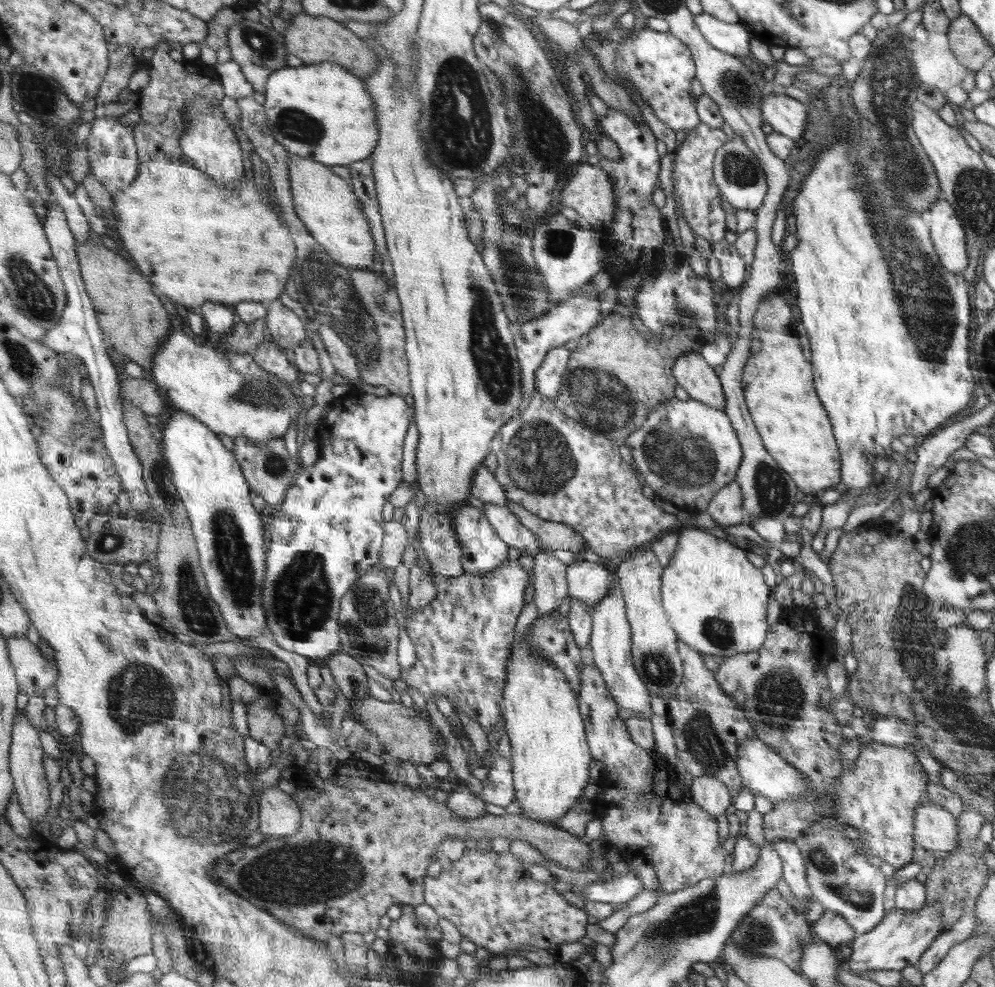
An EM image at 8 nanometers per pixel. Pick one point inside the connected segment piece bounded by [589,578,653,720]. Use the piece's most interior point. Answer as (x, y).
(611, 640)

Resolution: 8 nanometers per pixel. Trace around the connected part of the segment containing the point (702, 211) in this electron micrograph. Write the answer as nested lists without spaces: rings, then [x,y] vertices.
[[[703,122],[686,135],[682,146],[675,153],[676,159],[672,166],[672,198],[676,202],[677,212],[682,214],[694,236],[700,236],[713,245],[726,234],[726,212],[720,204],[720,190],[714,184],[715,178],[712,178],[712,160],[727,143],[727,136],[721,129]]]

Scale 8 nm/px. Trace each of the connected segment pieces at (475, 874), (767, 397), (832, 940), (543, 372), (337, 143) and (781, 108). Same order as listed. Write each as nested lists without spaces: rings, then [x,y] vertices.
[[[468,849],[452,867],[442,869],[438,876],[427,878],[426,902],[439,918],[450,920],[461,936],[486,948],[494,955],[532,950],[556,952],[559,946],[580,941],[586,936],[588,914],[568,904],[550,883],[532,880],[510,851],[496,852]]]
[[[779,293],[776,294],[776,298],[762,300],[758,304],[752,320],[754,330],[752,330],[752,342],[750,342],[751,356],[742,368],[741,384],[747,408],[750,410],[750,416],[756,430],[760,433],[766,451],[796,483],[801,497],[808,497],[815,493],[819,495],[826,489],[843,490],[843,454],[838,450],[838,444],[832,432],[832,422],[814,386],[811,340],[804,334],[799,320],[792,316],[790,304],[792,300],[788,300],[788,296],[782,296]]]
[[[825,909],[822,916],[813,923],[816,938],[828,943],[833,947],[840,947],[844,944],[850,944],[856,937],[855,929],[839,913]]]
[[[566,344],[553,348],[547,353],[542,366],[535,372],[535,395],[546,396],[553,401],[560,394],[560,386],[564,372],[568,368],[570,354]]]
[[[339,64],[282,68],[267,80],[264,96],[268,127],[288,153],[328,166],[346,166],[367,159],[378,145],[377,110],[366,81]]]
[[[768,93],[761,107],[764,122],[772,126],[774,132],[792,141],[802,138],[808,124],[808,108],[805,104],[790,98]]]

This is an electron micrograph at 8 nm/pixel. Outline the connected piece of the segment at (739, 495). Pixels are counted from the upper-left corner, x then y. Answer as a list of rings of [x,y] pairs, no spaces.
[[[736,480],[721,488],[705,510],[722,529],[745,521],[743,490]]]

